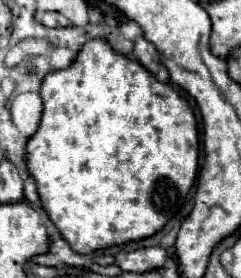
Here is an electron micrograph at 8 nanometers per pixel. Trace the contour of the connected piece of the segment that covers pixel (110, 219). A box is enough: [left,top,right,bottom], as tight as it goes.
[27,39,199,255]

